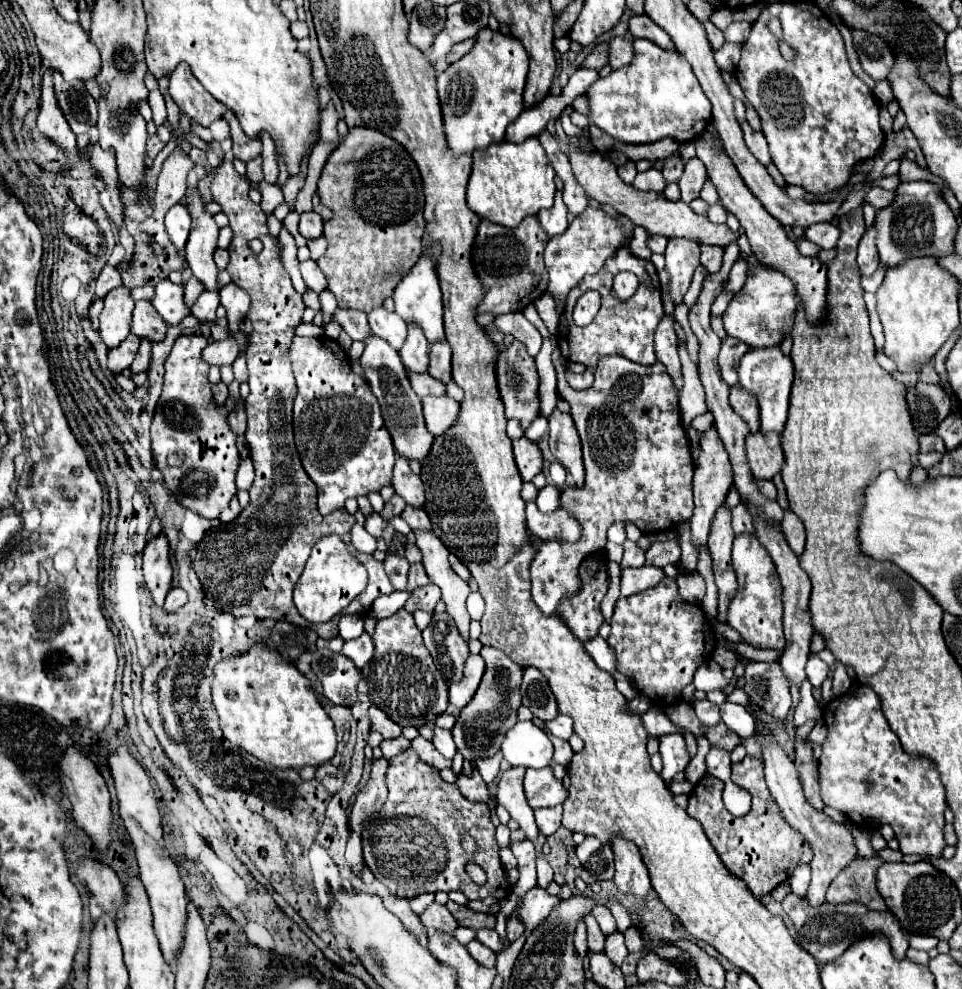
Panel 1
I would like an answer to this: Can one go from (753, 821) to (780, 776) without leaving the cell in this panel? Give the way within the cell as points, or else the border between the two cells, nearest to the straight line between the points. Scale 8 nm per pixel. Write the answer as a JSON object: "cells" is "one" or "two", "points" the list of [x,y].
{"cells":"two","points":[[761,759],[764,761],[764,774],[769,791],[777,802],[777,807],[780,807],[784,820],[788,822],[789,827],[795,829]]}

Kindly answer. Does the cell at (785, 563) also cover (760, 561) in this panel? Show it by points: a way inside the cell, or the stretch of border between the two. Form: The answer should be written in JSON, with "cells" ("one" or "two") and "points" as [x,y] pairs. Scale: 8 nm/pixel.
{"cells":"two","points":[[755,533],[760,544],[766,548],[768,554],[772,557],[783,586],[783,631],[785,643]]}

